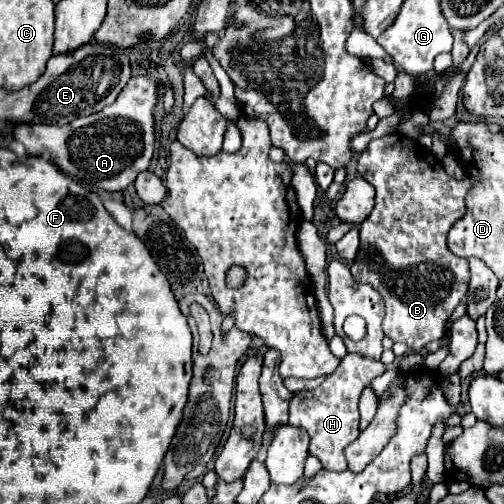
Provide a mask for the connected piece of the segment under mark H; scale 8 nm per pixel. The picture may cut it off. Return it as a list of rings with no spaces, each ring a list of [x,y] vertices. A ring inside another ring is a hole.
[[[348,353],[340,361],[340,367],[320,387],[312,391],[300,391],[292,397],[288,423],[308,431],[310,453],[320,459],[324,469],[332,469],[332,471],[348,469],[344,449],[360,435],[360,413],[358,413],[360,393],[366,385],[370,385],[374,377],[378,377],[384,371],[386,367],[380,361]]]

